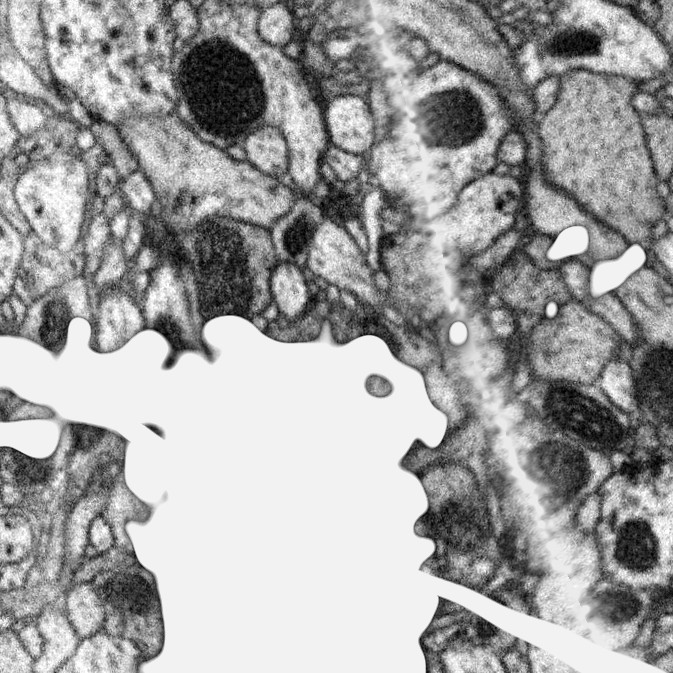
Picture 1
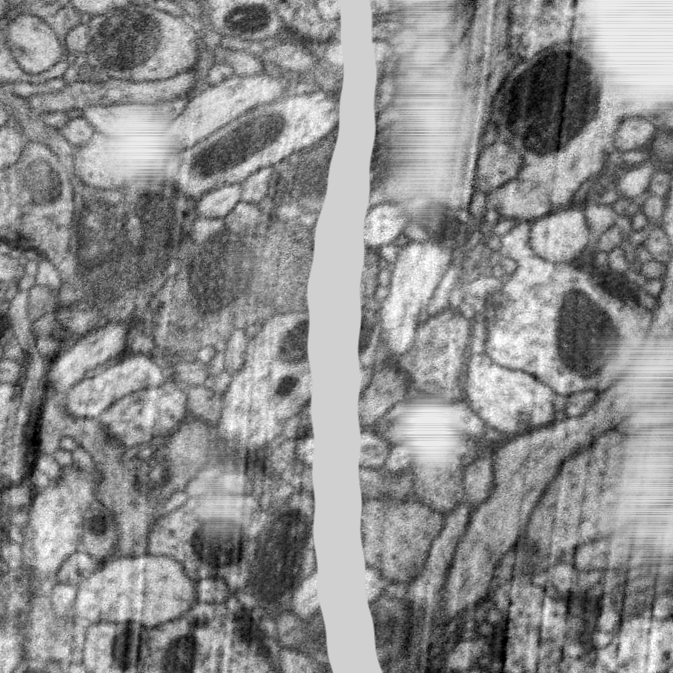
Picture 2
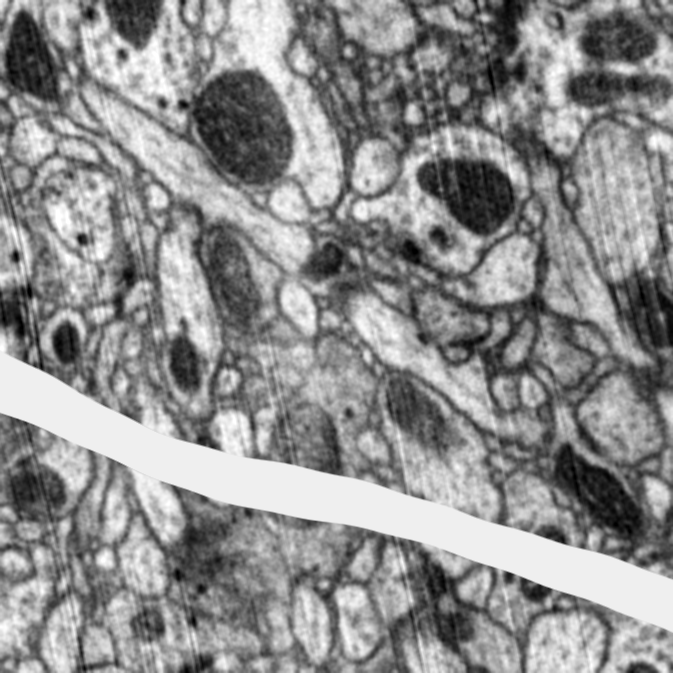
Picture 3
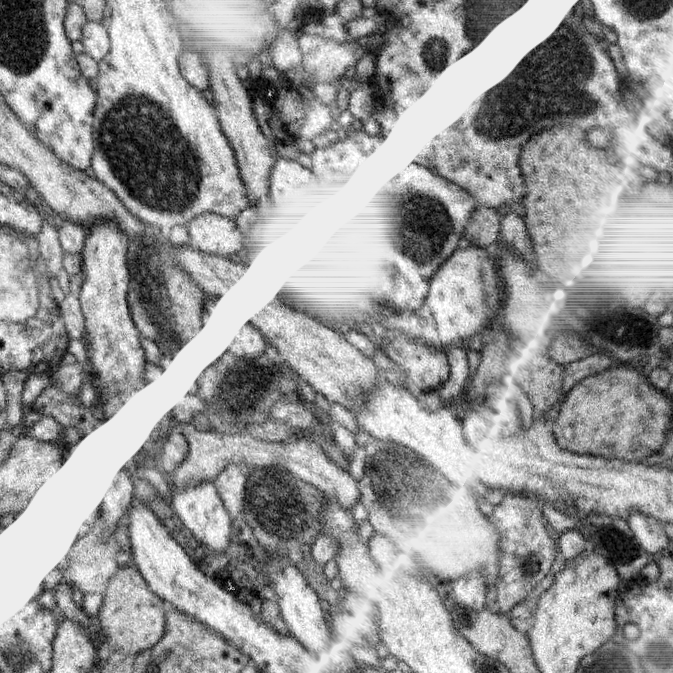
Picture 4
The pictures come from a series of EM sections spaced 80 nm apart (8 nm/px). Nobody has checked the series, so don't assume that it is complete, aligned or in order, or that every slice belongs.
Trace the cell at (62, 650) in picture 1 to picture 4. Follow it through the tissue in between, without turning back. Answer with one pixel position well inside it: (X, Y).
(75, 654)

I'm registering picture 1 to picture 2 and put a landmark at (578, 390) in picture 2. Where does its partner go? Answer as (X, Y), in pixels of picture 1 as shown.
(497, 145)

